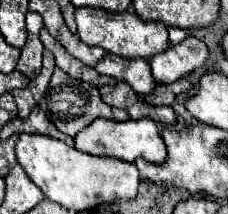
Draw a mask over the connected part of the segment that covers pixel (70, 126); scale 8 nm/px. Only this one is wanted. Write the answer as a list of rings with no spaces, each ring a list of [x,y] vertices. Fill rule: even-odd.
[[[55,69],[51,83],[49,83],[49,89],[47,89],[45,97],[39,101],[39,107],[45,109],[45,115],[49,117],[49,121],[53,121],[53,125],[57,125],[59,131],[63,131],[71,137],[75,137],[81,129],[85,129],[89,123],[93,123],[99,117],[113,119],[113,121],[129,121],[129,115],[123,109],[109,107],[107,103],[103,103],[97,87],[83,83],[83,81],[77,81],[61,69]]]

